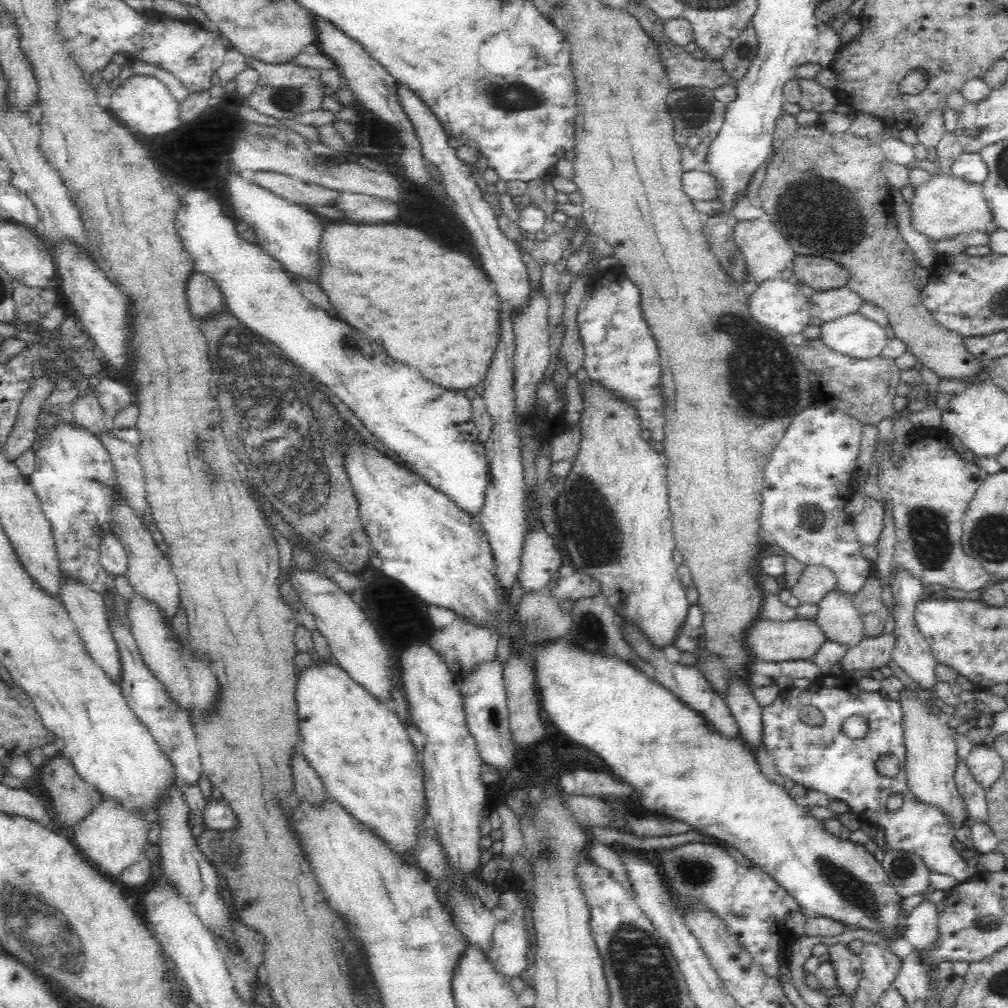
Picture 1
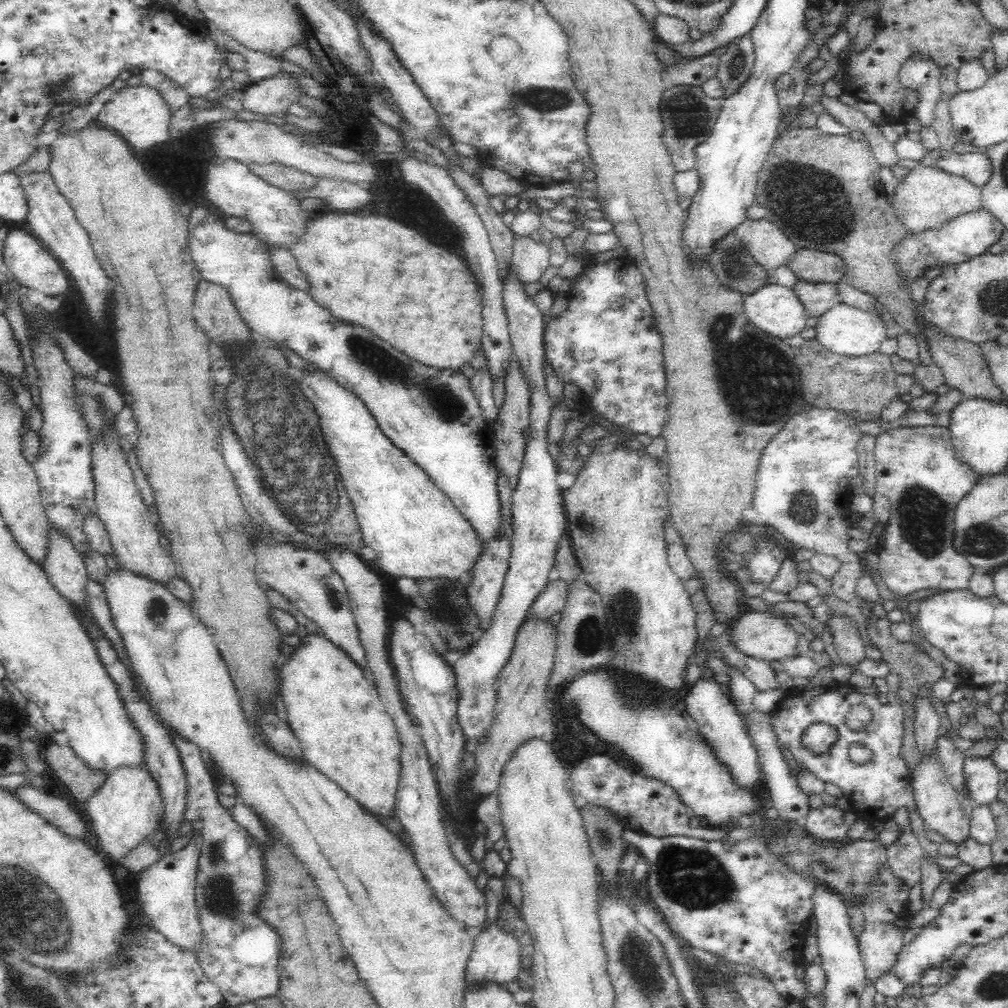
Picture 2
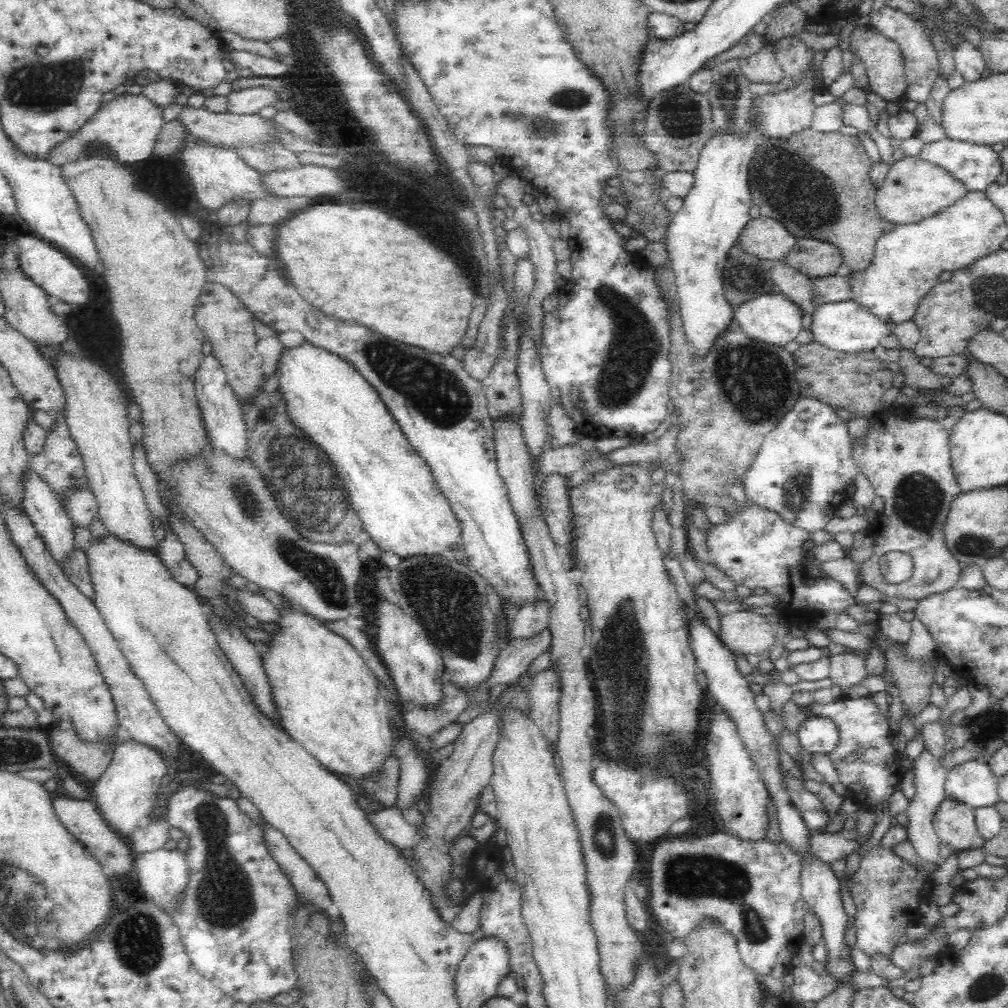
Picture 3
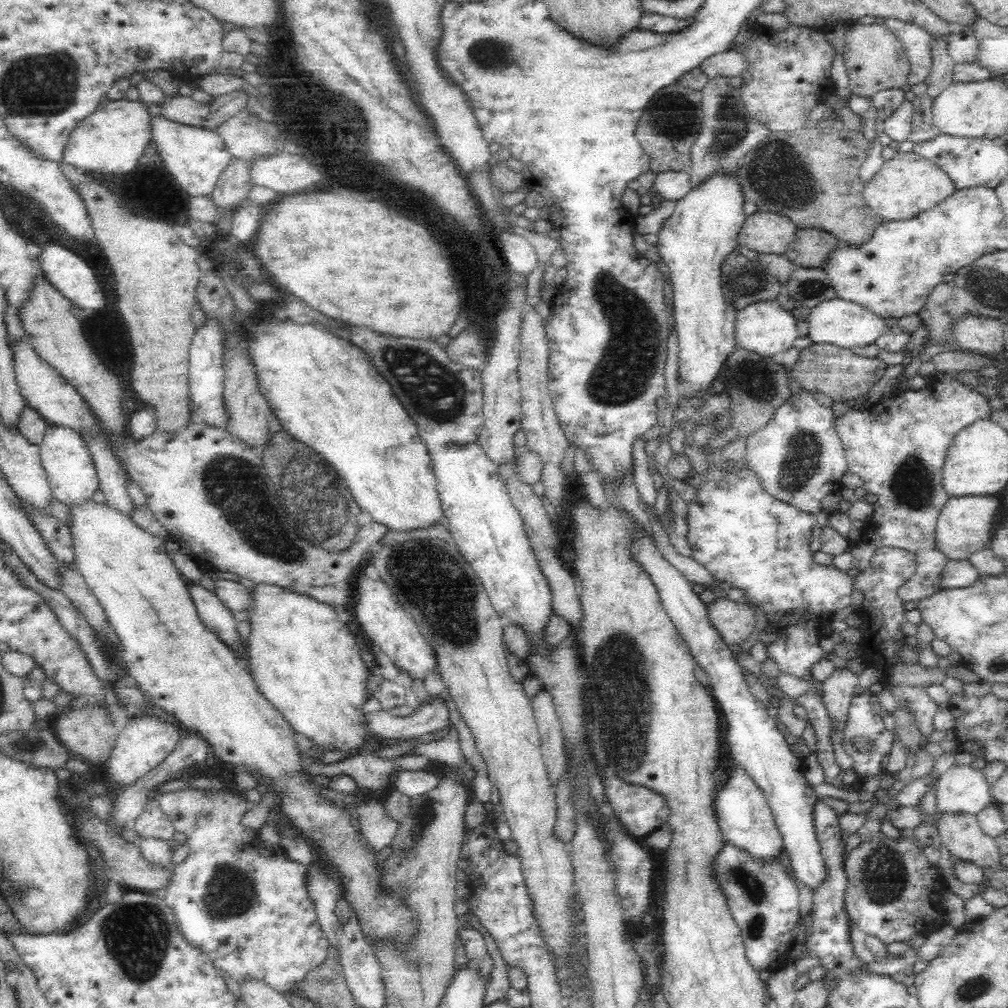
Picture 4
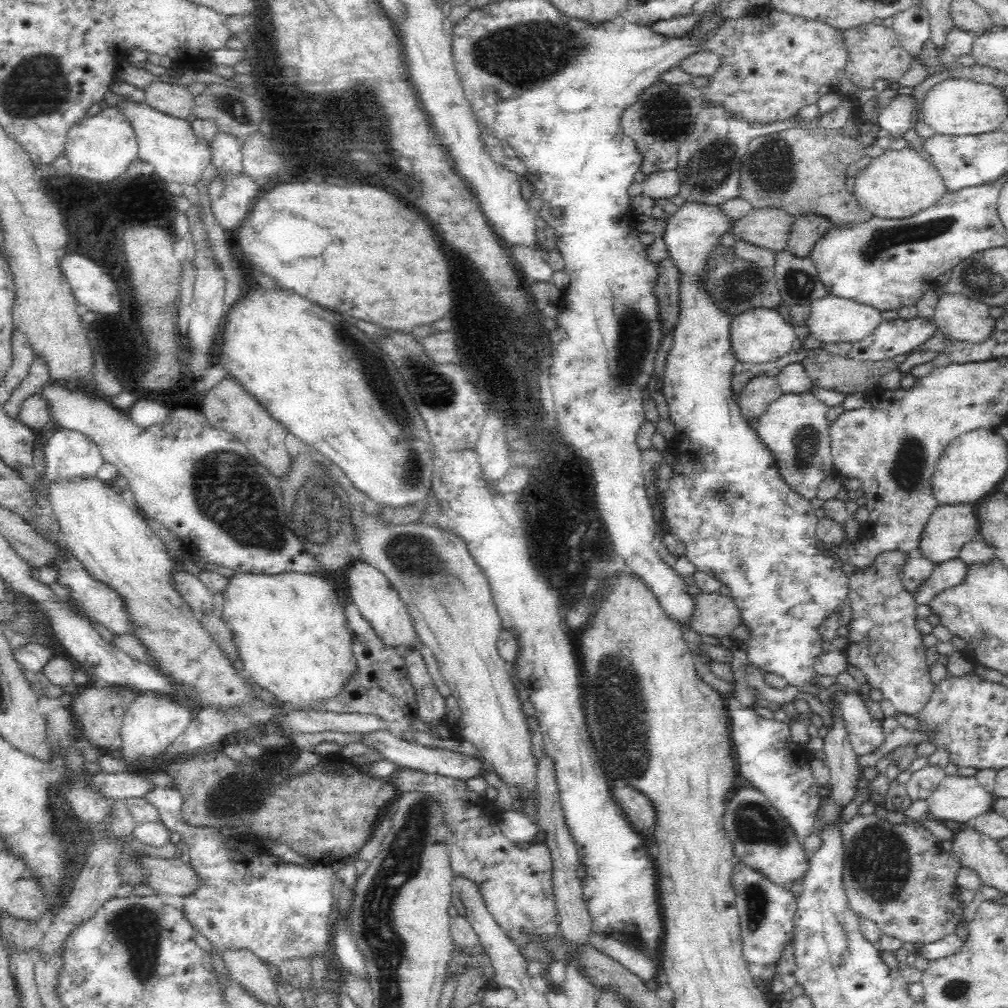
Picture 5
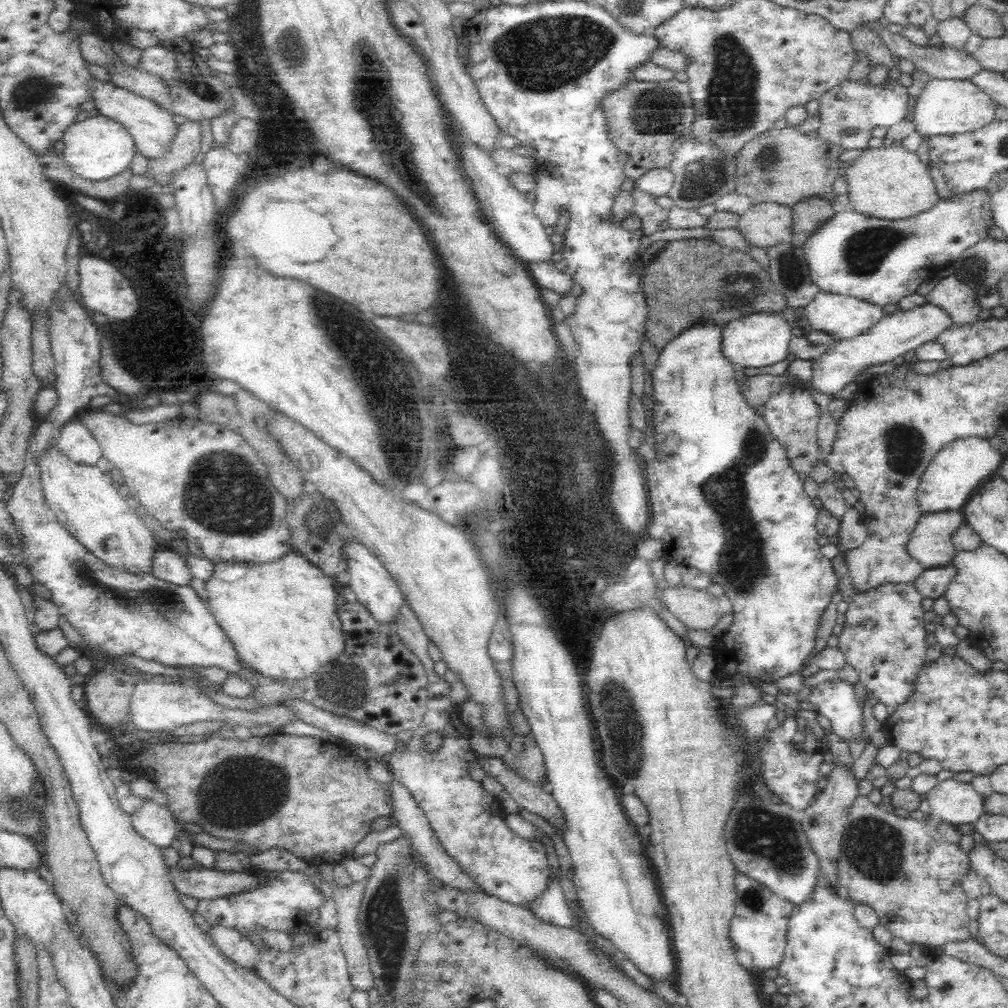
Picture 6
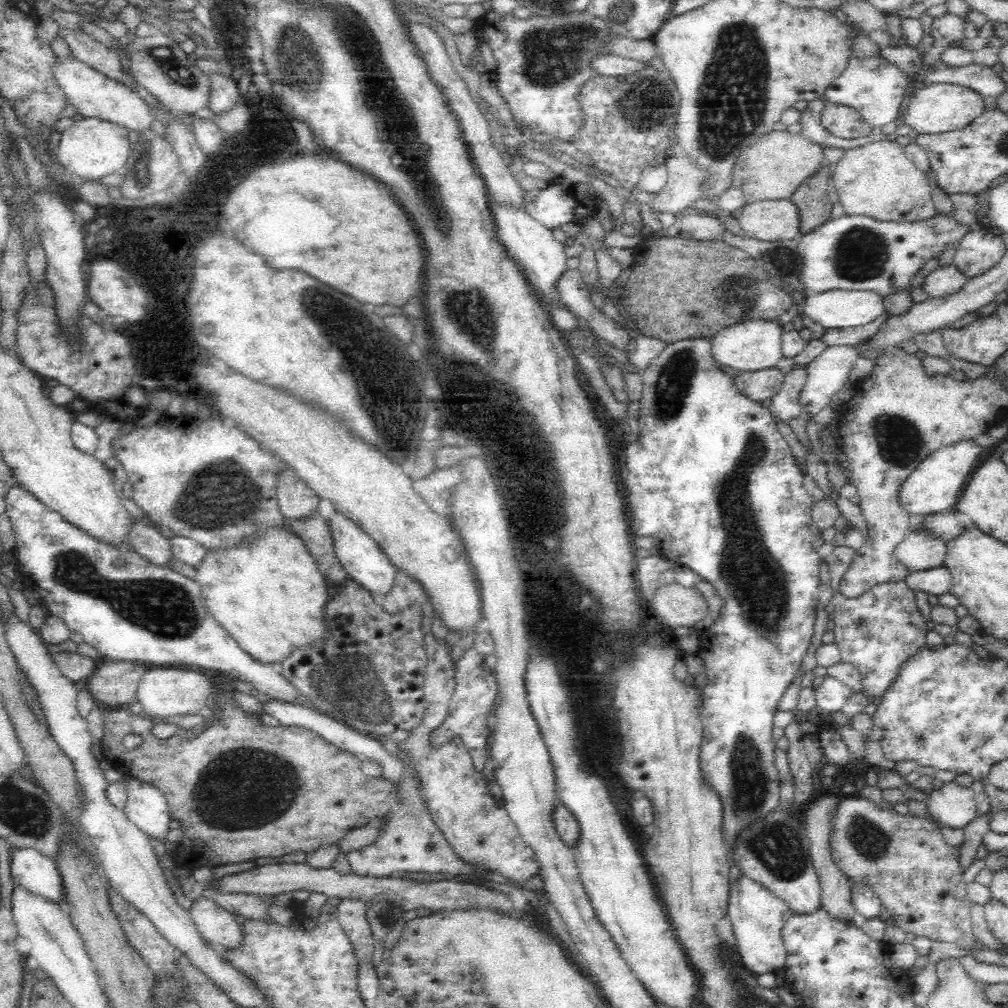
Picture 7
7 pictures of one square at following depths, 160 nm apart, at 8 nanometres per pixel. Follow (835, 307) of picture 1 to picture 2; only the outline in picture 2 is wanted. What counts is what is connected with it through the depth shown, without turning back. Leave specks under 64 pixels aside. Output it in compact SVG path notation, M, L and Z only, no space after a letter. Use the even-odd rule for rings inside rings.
M799 278L791 289L804 305L808 317L820 316L831 306L842 303L838 298L835 283L806 282Z

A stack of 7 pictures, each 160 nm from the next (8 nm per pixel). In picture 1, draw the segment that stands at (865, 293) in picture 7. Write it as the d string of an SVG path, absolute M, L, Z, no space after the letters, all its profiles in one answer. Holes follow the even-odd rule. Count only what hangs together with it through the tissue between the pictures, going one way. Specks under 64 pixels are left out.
M858 311L823 321L819 339L829 349L854 358L878 356L888 340L884 327Z

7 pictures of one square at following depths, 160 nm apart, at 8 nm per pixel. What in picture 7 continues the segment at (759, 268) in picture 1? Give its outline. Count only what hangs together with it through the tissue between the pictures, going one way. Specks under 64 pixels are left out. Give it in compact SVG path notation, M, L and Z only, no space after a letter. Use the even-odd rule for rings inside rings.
M791 198L746 203L738 219L741 229L758 240L792 240L800 236L800 215Z

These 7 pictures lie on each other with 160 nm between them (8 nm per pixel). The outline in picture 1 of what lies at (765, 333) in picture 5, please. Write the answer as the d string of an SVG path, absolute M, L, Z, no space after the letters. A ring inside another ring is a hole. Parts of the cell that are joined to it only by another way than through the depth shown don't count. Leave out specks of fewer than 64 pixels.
M781 276L762 281L753 294L749 294L748 306L750 314L761 325L775 330L780 336L788 338L800 334L810 324L810 303L804 291L799 290L794 280L784 280Z

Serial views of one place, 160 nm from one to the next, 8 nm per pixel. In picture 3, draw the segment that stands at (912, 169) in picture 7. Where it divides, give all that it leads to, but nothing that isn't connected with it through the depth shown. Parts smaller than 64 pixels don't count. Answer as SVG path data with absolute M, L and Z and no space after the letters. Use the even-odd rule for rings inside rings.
M906 155L902 160L895 160L894 164L889 166L882 184L872 191L871 201L881 218L901 225L918 222L921 218L939 213L967 192L968 190L941 166L921 159L919 155Z

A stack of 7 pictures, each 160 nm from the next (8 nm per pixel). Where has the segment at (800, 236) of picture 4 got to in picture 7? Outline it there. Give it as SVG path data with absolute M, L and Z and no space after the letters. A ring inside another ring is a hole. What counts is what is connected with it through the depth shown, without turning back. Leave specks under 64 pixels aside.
M822 162L790 196L799 210L800 235L831 218L833 203L828 200L830 171L828 162Z

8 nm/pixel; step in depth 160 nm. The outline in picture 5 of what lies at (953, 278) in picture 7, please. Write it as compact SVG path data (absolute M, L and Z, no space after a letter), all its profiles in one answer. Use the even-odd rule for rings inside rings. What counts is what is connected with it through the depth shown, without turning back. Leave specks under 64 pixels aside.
M948 288L939 294L932 318L938 332L968 342L984 340L995 328L995 319L990 316L988 304L964 293L952 293Z

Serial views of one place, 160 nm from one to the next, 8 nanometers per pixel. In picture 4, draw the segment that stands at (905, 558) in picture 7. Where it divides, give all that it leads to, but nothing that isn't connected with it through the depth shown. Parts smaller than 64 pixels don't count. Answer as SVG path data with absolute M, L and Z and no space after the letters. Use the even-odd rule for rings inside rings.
M1000 495L950 497L937 518L934 534L936 550L947 560L967 559L971 552L987 546L1001 509Z

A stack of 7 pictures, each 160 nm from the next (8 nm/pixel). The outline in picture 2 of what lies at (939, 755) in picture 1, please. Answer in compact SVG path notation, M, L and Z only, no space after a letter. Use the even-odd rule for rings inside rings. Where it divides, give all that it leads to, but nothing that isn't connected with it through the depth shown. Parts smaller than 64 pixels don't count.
M934 754L928 760L920 760L910 774L910 783L913 791L914 804L918 805L920 816L923 818L926 829L936 830L944 834L944 840L960 844L970 838L970 818L976 806L967 795L953 787L944 776L937 757Z

